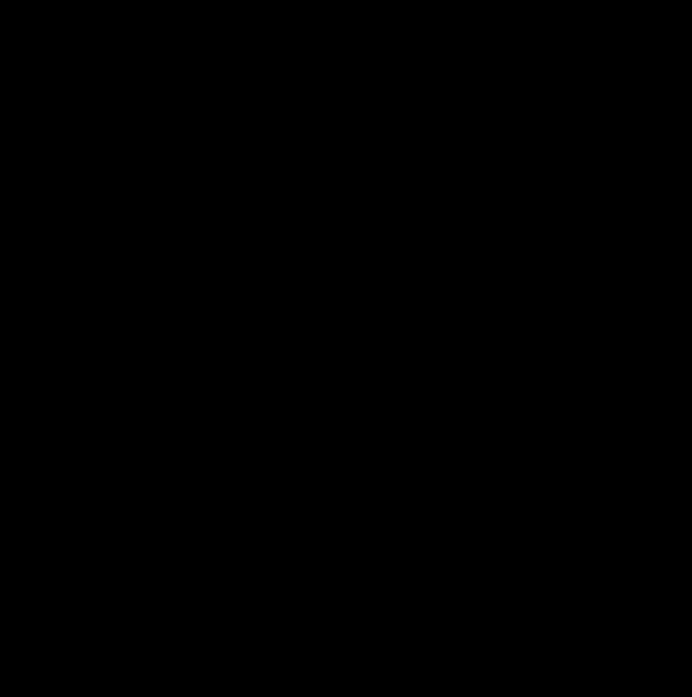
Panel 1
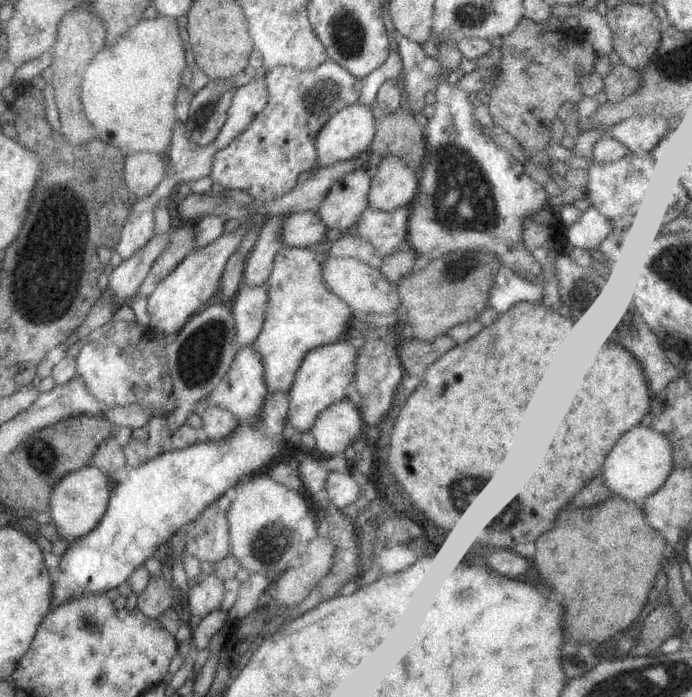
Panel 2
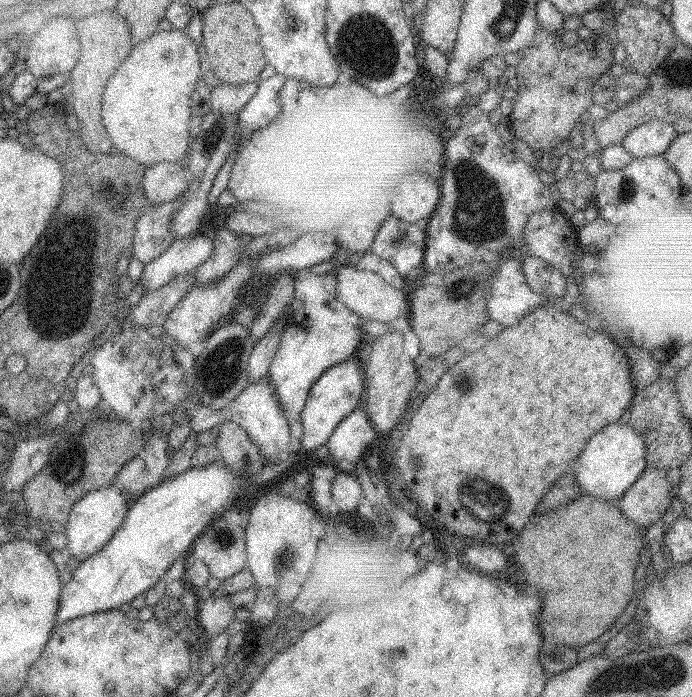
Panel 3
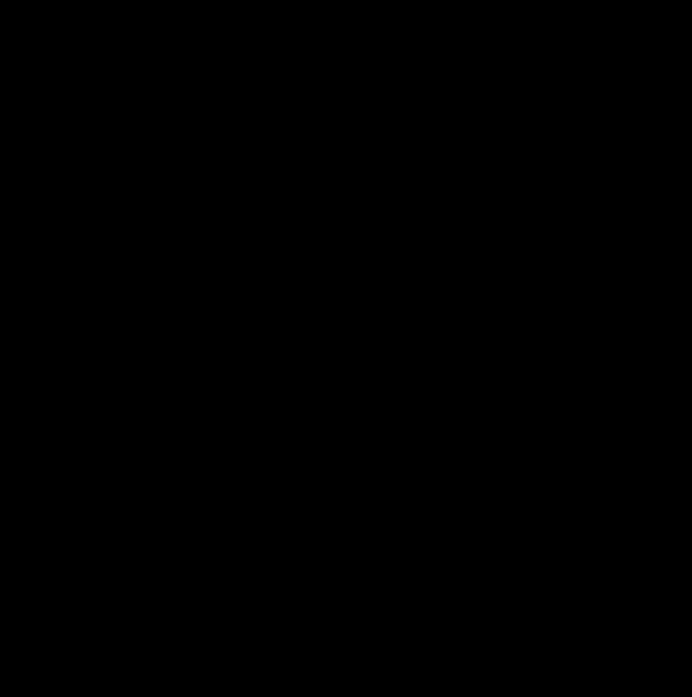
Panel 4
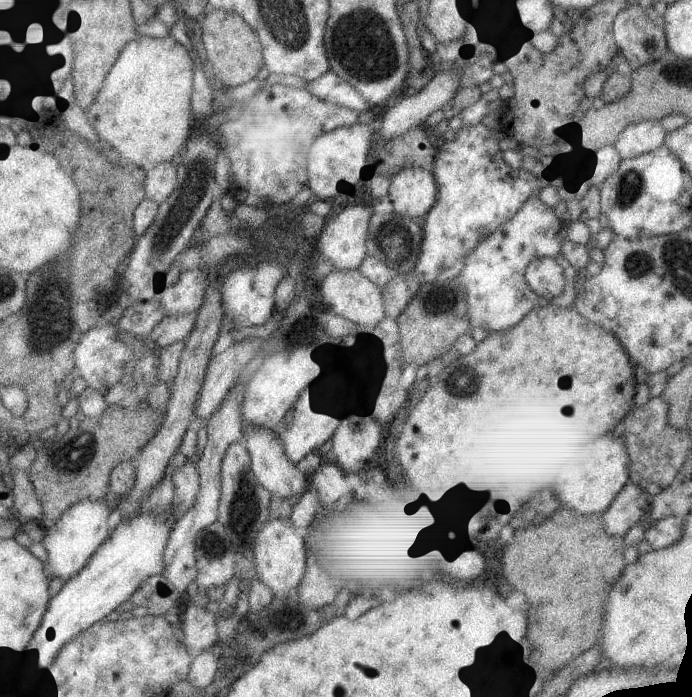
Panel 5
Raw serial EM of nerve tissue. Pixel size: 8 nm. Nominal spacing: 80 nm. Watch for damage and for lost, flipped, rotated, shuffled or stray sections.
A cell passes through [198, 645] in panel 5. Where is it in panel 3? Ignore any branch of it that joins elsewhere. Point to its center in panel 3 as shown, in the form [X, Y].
[214, 615]

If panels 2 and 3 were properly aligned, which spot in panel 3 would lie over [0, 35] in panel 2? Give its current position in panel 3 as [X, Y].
[24, 49]

